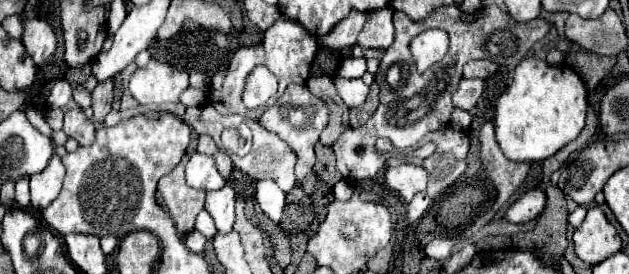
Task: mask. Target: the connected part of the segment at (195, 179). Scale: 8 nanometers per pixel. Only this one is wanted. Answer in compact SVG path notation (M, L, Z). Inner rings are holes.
M193 153L187 163L187 185L201 191L213 191L225 187L225 179L219 175L213 159L203 153Z

